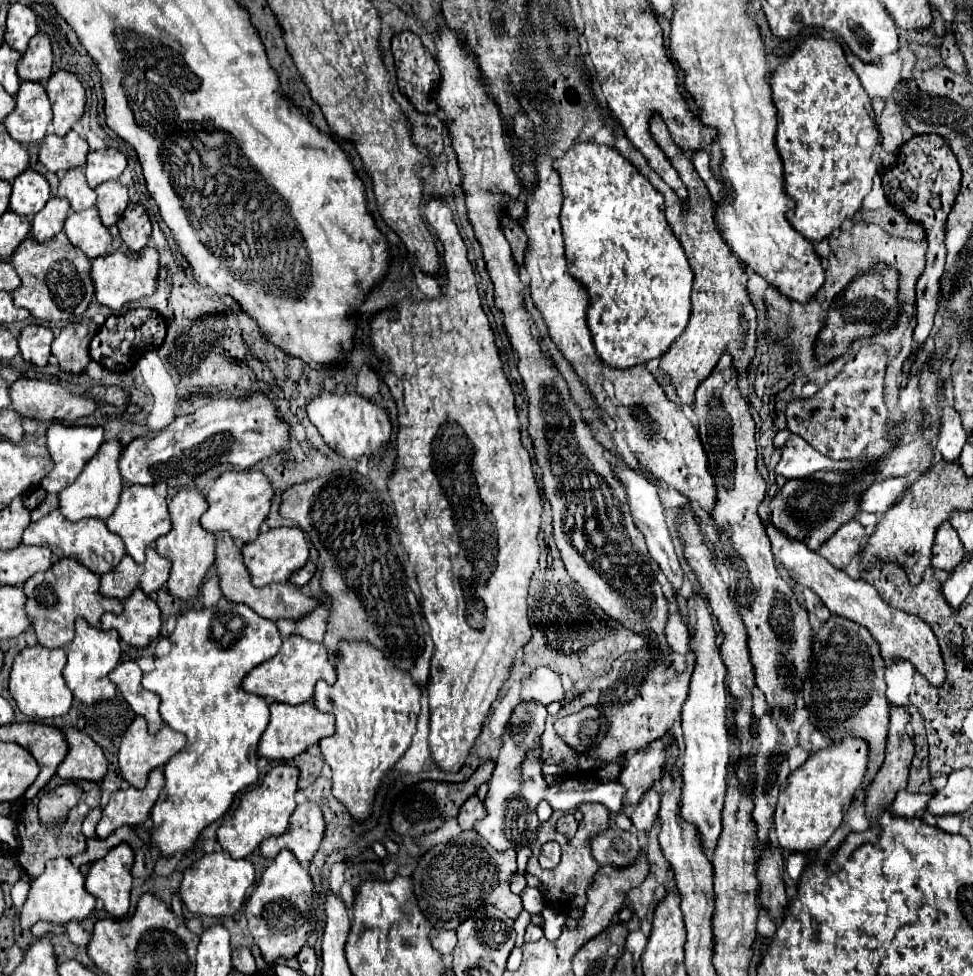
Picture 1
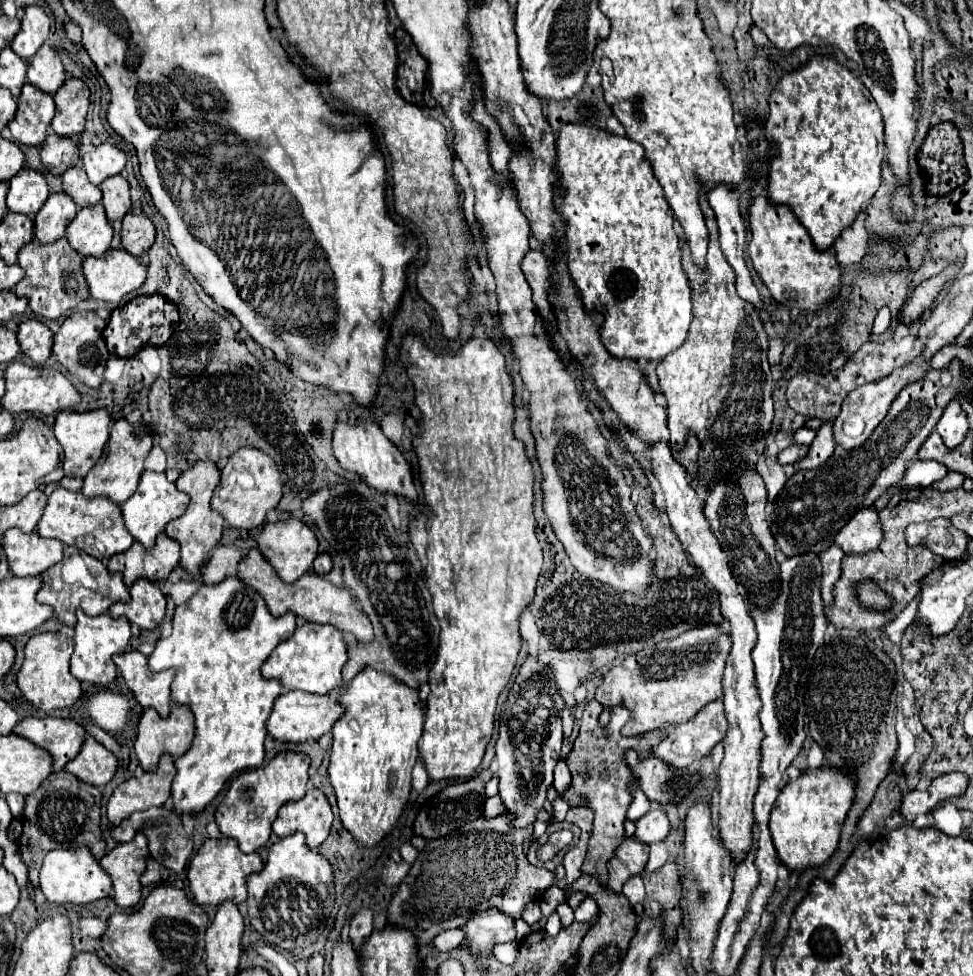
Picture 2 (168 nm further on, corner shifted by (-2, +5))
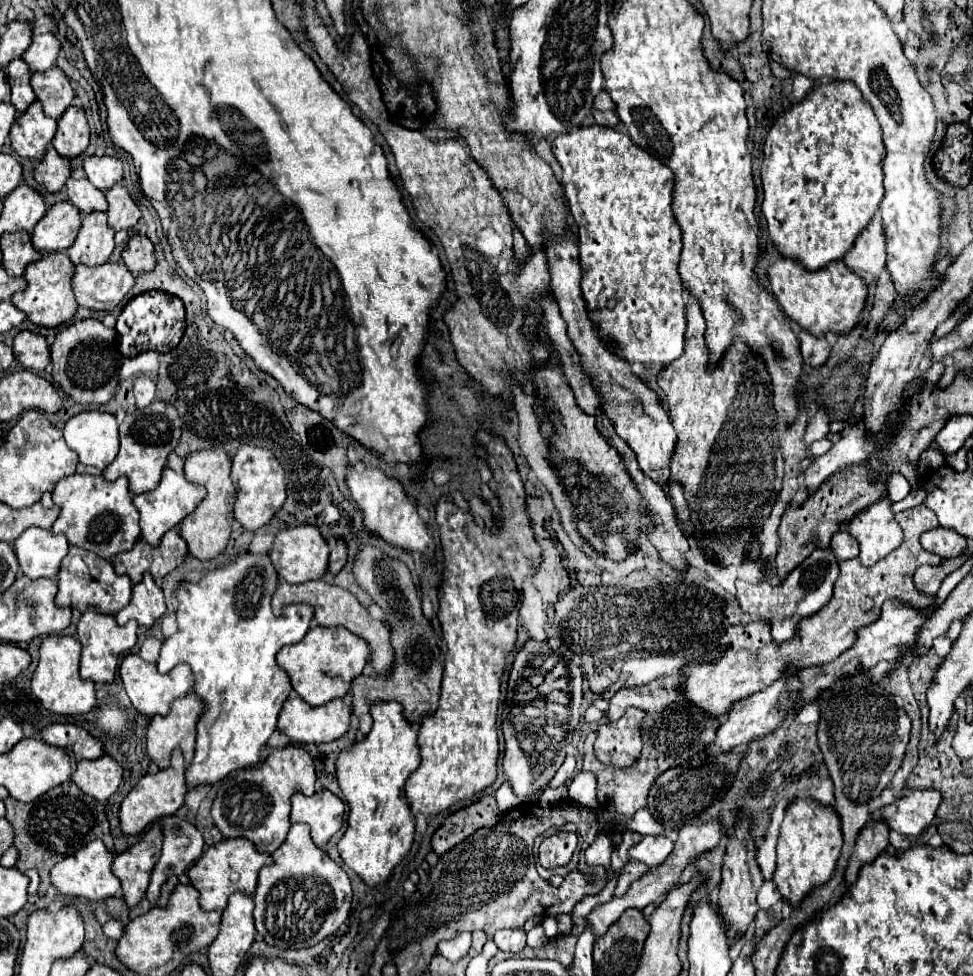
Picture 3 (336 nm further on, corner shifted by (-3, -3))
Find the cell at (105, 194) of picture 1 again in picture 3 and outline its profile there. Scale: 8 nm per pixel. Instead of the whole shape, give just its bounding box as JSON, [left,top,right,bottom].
[107,183,141,231]

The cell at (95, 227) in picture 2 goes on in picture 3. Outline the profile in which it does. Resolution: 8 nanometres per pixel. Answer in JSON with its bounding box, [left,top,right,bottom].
[67,211,115,267]

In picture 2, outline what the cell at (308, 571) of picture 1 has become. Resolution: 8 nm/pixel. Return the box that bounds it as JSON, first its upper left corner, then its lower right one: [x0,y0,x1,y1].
[314,553,332,575]

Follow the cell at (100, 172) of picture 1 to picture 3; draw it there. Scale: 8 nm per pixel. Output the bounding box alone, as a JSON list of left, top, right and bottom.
[83,157,123,191]

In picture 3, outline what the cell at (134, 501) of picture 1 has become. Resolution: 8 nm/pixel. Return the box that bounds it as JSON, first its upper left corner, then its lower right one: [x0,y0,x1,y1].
[133,469,205,545]

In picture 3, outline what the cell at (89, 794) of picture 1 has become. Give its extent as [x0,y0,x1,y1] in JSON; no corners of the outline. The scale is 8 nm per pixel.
[5,781,113,895]

